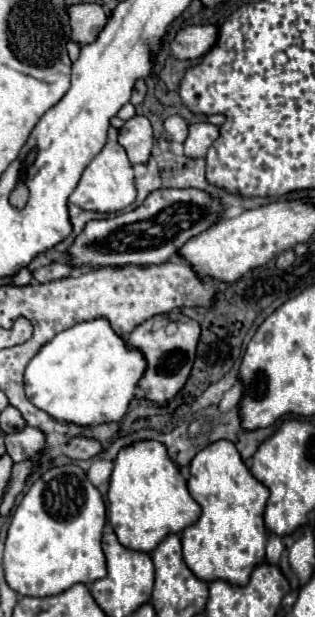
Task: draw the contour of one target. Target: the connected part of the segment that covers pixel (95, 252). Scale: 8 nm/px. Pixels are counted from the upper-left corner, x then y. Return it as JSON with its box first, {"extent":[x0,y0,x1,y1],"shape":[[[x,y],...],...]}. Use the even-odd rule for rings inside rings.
{"extent":[70,190,220,268],"shape":[[[156,190],[154,194],[148,194],[144,204],[134,208],[132,212],[124,212],[118,216],[92,220],[86,224],[82,234],[76,238],[74,246],[70,248],[70,264],[74,268],[82,266],[130,266],[130,264],[162,264],[170,256],[178,254],[178,248],[192,238],[194,234],[200,234],[202,230],[210,228],[212,222],[218,222],[220,212],[220,200],[214,200],[206,192],[200,190]]]}

